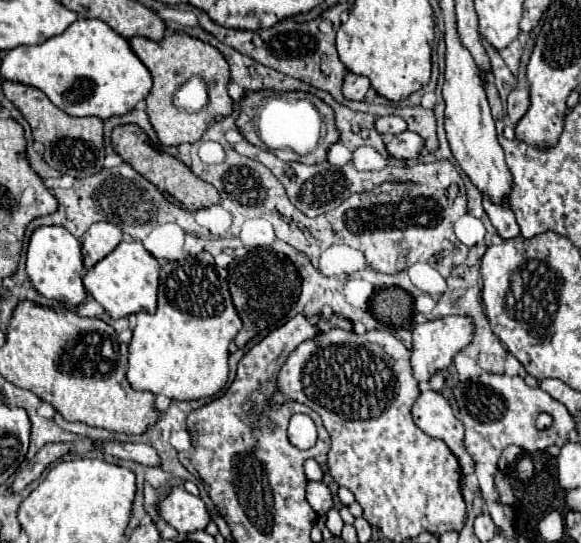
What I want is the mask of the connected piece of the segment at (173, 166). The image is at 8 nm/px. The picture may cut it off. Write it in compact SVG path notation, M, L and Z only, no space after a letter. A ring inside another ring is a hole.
M126 124L126 126L118 126L112 132L112 144L114 150L124 158L124 162L128 162L134 170L138 170L144 178L148 178L152 184L156 184L164 194L170 194L172 198L176 198L184 210L196 212L202 208L210 208L214 204L220 202L220 194L218 190L204 182L202 178L198 178L186 164L182 164L176 156L170 156L168 152L156 152L156 148L150 144L148 136L142 132L140 126L134 124ZM136 140L136 144L134 144Z

